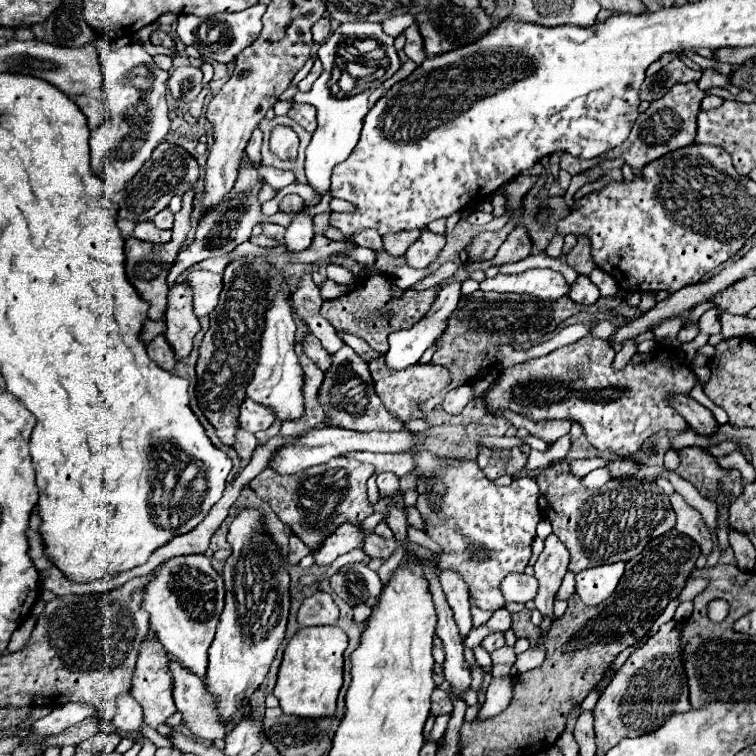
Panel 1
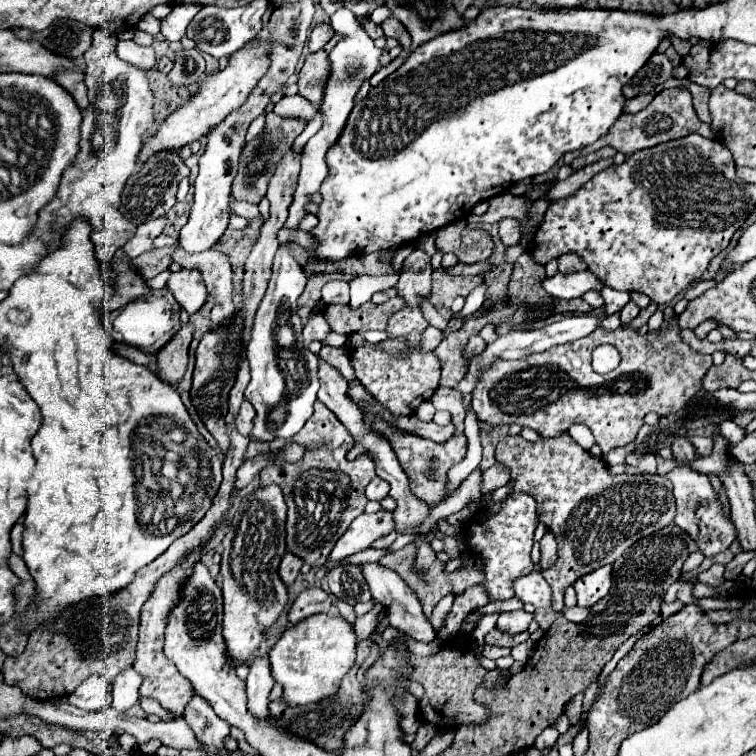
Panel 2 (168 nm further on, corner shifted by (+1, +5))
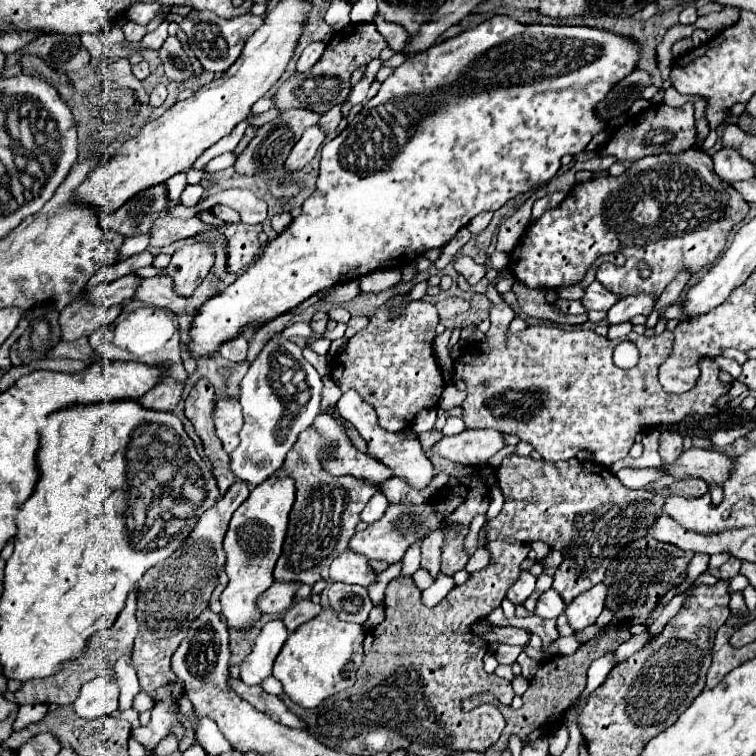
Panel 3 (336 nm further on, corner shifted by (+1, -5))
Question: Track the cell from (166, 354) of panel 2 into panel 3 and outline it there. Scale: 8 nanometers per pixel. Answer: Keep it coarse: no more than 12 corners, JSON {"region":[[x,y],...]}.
{"region":[[165,378],[139,402],[147,410],[173,412],[183,384]]}

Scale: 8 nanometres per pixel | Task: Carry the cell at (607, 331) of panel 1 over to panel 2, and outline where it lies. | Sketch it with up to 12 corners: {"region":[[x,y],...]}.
{"region":[[651,302],[649,308],[641,310],[635,320],[627,326],[639,330],[649,320],[657,306]]}

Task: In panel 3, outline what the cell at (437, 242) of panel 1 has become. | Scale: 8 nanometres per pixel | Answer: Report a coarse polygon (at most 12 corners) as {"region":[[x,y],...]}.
{"region":[[381,306],[331,362],[387,432],[435,408],[439,316]]}

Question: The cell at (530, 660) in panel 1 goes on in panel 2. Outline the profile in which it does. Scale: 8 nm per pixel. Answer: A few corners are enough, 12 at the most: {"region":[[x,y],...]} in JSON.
{"region":[[553,532],[541,538],[541,570],[557,560],[557,540]]}

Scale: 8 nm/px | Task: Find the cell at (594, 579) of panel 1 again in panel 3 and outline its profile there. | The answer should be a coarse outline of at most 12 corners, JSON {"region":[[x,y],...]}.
{"region":[[605,584],[579,594],[567,606],[575,632],[595,624],[605,608]]}

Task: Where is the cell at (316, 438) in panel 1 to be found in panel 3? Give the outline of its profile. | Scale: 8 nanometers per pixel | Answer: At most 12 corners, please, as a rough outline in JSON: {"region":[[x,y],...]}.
{"region":[[235,482],[137,584],[131,660],[155,700],[133,738],[153,754],[179,724],[171,656],[209,606],[247,500]]}

